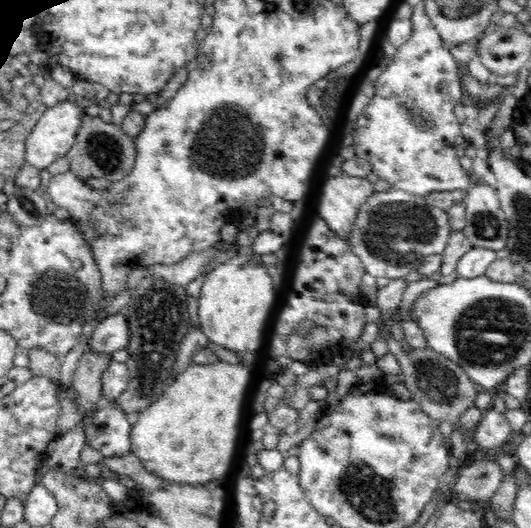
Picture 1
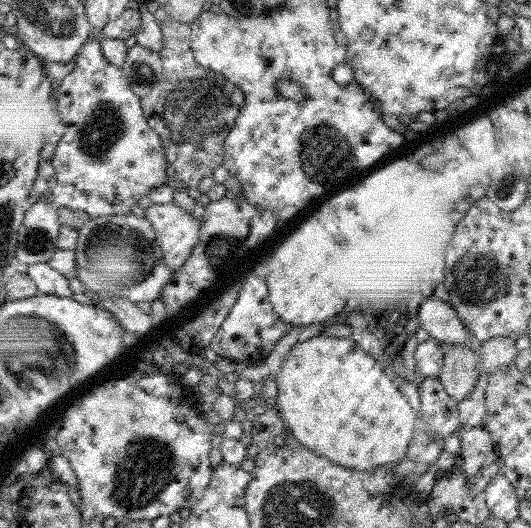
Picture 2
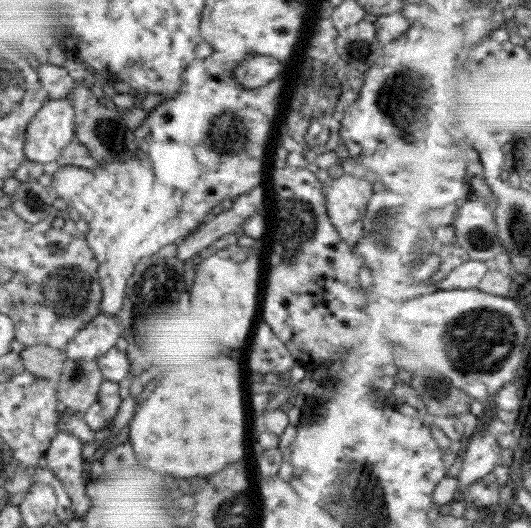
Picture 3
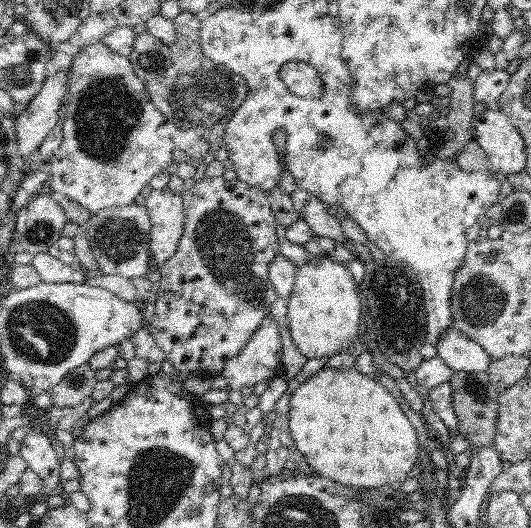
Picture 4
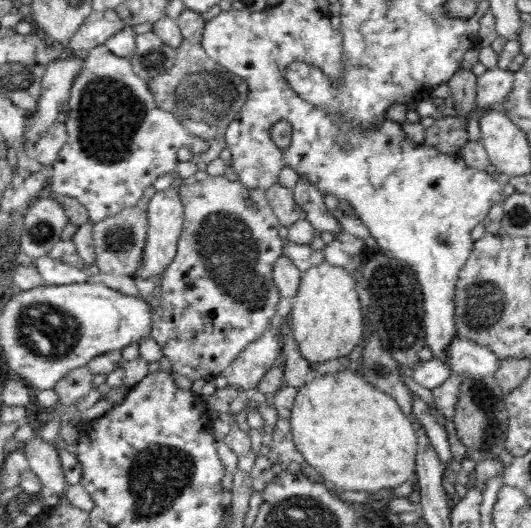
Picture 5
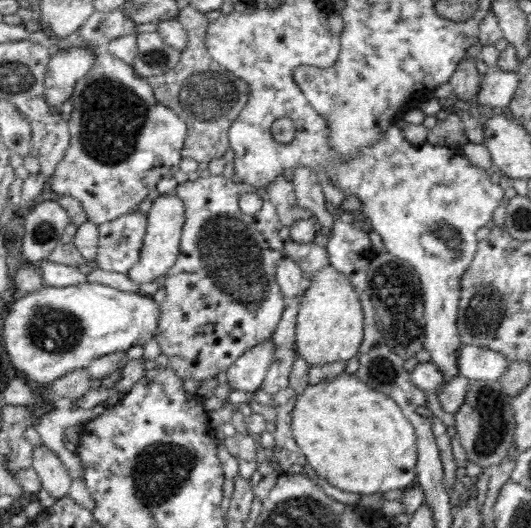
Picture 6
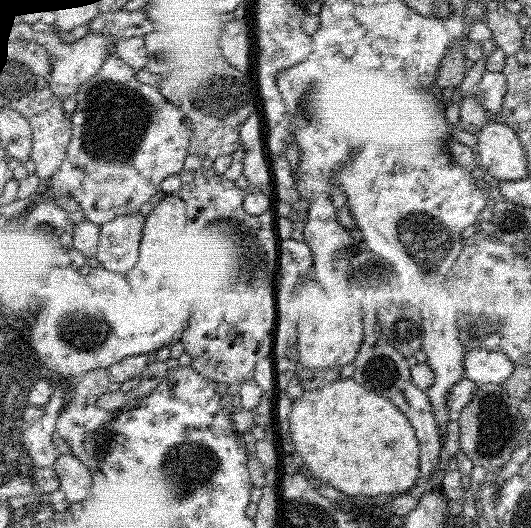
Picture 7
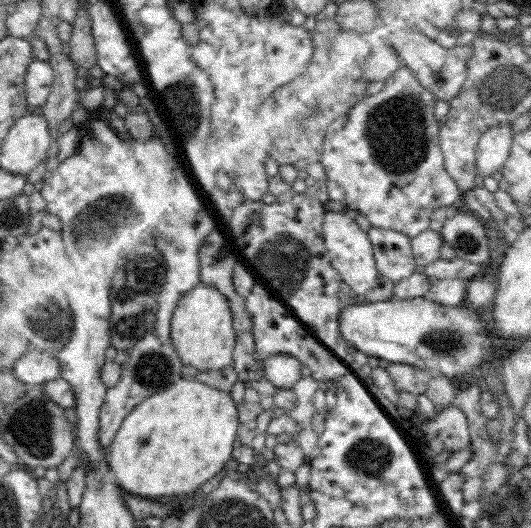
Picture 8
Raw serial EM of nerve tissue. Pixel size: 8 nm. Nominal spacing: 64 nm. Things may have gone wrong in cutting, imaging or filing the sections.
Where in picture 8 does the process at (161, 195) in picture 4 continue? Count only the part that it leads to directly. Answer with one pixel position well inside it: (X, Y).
(346, 246)

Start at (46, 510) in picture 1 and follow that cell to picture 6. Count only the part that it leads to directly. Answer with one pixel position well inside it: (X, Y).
(517, 515)

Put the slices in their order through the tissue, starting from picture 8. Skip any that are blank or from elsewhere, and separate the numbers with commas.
8, 7, 6, 5, 4, 3, 2, 1

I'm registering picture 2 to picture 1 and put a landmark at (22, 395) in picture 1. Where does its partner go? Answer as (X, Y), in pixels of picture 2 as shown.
(517, 381)

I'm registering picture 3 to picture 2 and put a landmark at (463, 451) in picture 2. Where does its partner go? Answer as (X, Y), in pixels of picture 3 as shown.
(82, 454)

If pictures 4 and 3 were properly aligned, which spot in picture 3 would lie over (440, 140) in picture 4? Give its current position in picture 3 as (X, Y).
(106, 133)

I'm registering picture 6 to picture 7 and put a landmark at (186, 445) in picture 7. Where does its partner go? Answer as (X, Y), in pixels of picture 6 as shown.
(162, 444)

